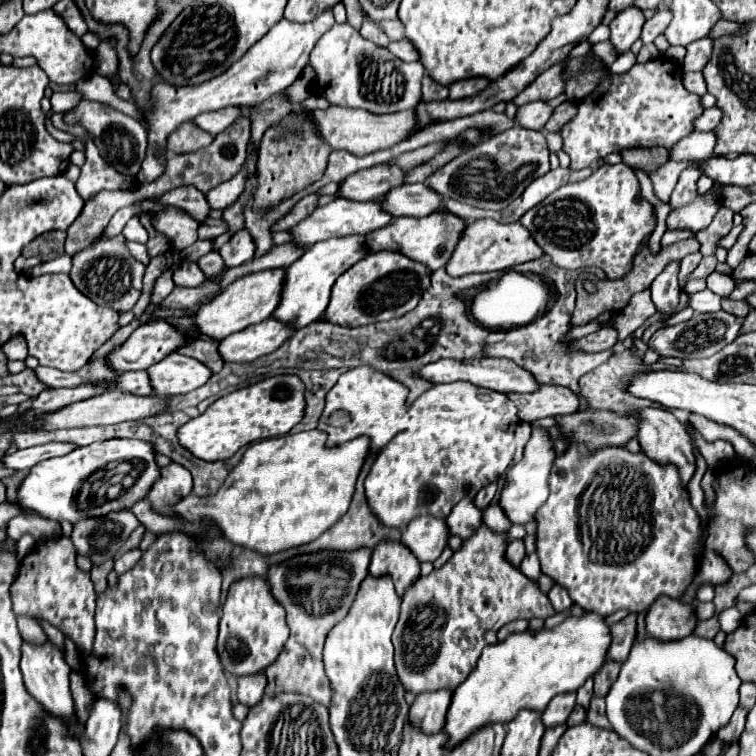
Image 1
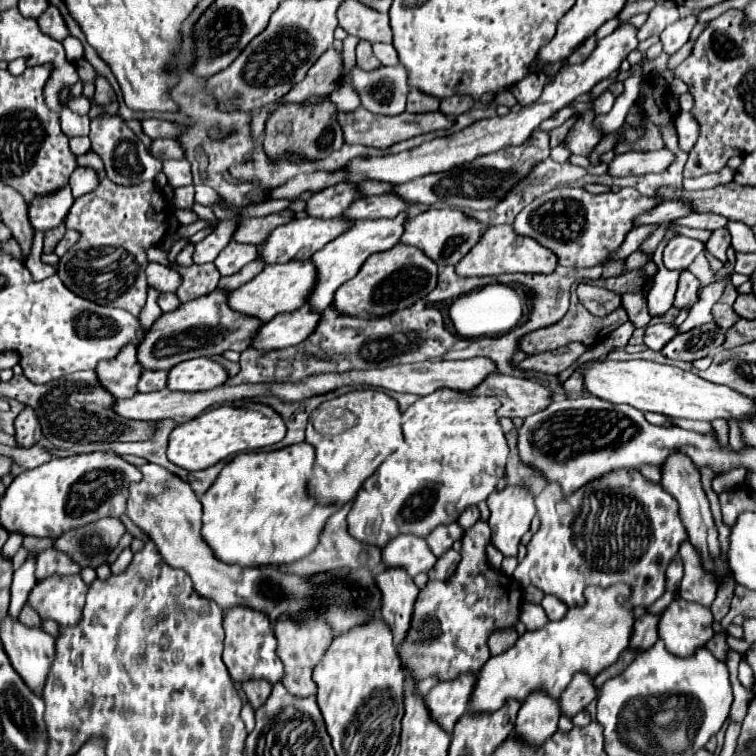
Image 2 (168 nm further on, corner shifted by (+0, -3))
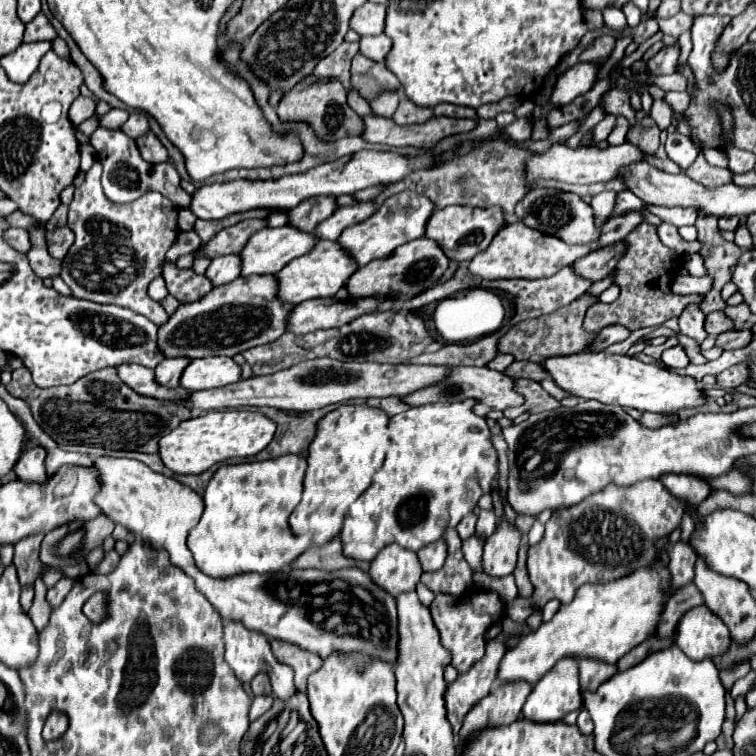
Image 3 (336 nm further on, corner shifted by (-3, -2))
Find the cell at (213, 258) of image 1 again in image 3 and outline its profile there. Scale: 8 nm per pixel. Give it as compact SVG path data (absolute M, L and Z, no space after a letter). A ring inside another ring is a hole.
M170 260L162 262L162 276L166 280L168 292L182 304L196 302L212 290L212 282L208 282L206 276L196 274L192 268L178 268Z

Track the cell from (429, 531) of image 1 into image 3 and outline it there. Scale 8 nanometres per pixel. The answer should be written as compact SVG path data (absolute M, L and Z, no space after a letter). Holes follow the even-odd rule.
M396 544L380 550L370 566L372 580L388 590L392 596L414 590L422 572L424 570L420 570L420 560L416 558L416 552L404 550Z

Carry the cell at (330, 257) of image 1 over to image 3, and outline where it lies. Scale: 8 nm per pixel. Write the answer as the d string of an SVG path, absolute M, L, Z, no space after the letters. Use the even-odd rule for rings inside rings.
M400 192L392 198L388 198L376 210L376 214L372 214L368 220L342 230L342 234L336 242L356 262L356 266L364 266L376 258L386 258L394 248L424 236L424 226L432 212L434 212L434 204L426 196L420 196L416 192Z

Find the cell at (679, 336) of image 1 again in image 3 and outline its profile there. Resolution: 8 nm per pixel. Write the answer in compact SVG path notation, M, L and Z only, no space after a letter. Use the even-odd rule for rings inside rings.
M682 344L664 350L664 354L662 354L662 362L664 362L666 366L670 366L670 368L686 368L686 366L690 364L688 354L686 354L686 350L684 350Z

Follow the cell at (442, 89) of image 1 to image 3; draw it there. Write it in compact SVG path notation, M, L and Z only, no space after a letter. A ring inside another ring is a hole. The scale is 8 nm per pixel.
M402 96L400 106L398 106L398 110L396 110L396 114L392 118L398 124L418 124L418 122L426 122L428 118L432 118L432 108L416 106L412 100Z

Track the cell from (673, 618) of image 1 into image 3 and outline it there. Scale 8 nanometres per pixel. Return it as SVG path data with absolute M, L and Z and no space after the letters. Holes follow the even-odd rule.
M704 604L684 614L674 634L674 646L678 646L692 660L714 658L722 654L728 648L728 644L728 628Z

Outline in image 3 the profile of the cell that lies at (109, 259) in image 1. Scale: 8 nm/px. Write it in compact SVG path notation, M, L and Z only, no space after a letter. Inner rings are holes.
M94 162L86 172L84 184L74 192L68 212L68 228L76 234L76 240L62 260L62 280L72 290L74 298L98 304L118 304L160 326L168 320L168 314L160 302L146 294L146 288L150 280L162 272L164 254L176 240L178 206L154 190L142 194L136 202L108 202L100 186L100 174L102 166L100 162Z

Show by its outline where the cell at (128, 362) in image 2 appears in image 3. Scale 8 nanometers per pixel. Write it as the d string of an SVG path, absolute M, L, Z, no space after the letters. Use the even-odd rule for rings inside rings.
M122 364L116 368L120 380L130 386L136 394L148 396L148 398L158 398L158 400L170 400L170 398L186 398L188 390L184 388L164 388L156 386L154 382L154 372L148 370L146 366L136 366L136 364Z

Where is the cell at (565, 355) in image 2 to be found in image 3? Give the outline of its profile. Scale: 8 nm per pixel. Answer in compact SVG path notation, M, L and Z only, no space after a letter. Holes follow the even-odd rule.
M514 362L508 370L506 370L508 376L512 378L530 378L530 380L544 380L548 378L548 372L544 370L544 366L536 364L536 362Z

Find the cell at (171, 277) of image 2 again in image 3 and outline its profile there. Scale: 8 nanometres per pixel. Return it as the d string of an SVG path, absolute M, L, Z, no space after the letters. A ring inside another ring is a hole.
M156 276L156 280L150 282L150 286L148 286L148 294L150 294L154 300L158 300L158 302L168 294L168 288L166 288L166 282L164 282L162 276Z

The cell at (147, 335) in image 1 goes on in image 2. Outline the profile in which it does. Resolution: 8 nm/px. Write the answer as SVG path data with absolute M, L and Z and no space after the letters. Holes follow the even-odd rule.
M217 287L215 291L201 295L199 299L181 303L175 311L163 313L147 331L141 347L137 349L137 359L145 369L171 369L181 361L195 357L223 355L225 351L245 351L253 343L255 331L261 327L261 321L253 315L245 315L229 309L229 291Z

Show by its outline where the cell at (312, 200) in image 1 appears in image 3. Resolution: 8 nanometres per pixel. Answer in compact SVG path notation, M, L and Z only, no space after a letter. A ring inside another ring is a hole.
M254 218L254 220L244 220L244 222L238 222L230 228L224 228L220 230L208 244L204 244L200 250L206 252L210 258L216 258L216 256L222 256L222 254L238 254L248 238L252 234L256 234L258 230L264 230L268 226L266 218Z

